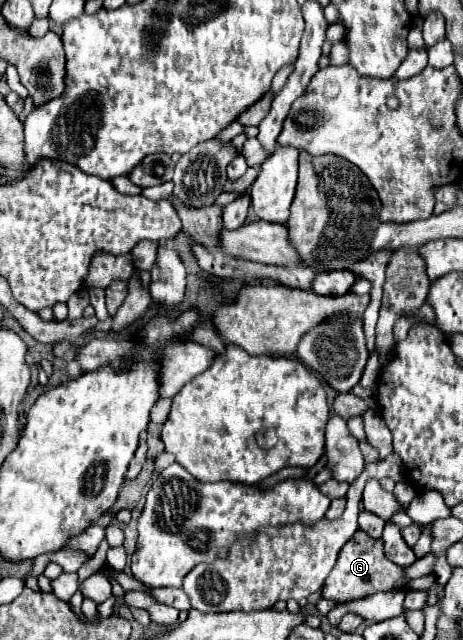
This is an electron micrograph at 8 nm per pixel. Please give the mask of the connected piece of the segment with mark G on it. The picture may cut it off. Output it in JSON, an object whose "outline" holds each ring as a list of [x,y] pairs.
{"outline":[[[363,510],[359,514],[359,528],[363,532],[357,530],[355,538],[351,538],[351,542],[347,542],[347,546],[343,546],[343,550],[339,550],[335,570],[329,574],[329,578],[327,578],[327,582],[321,590],[323,598],[333,600],[333,602],[351,602],[351,600],[357,600],[357,598],[373,596],[377,592],[393,590],[395,582],[403,578],[403,568],[393,564],[391,560],[387,560],[383,556],[383,544],[379,542],[383,526],[385,526],[385,520],[381,520],[375,514],[371,514],[367,510]]]}

